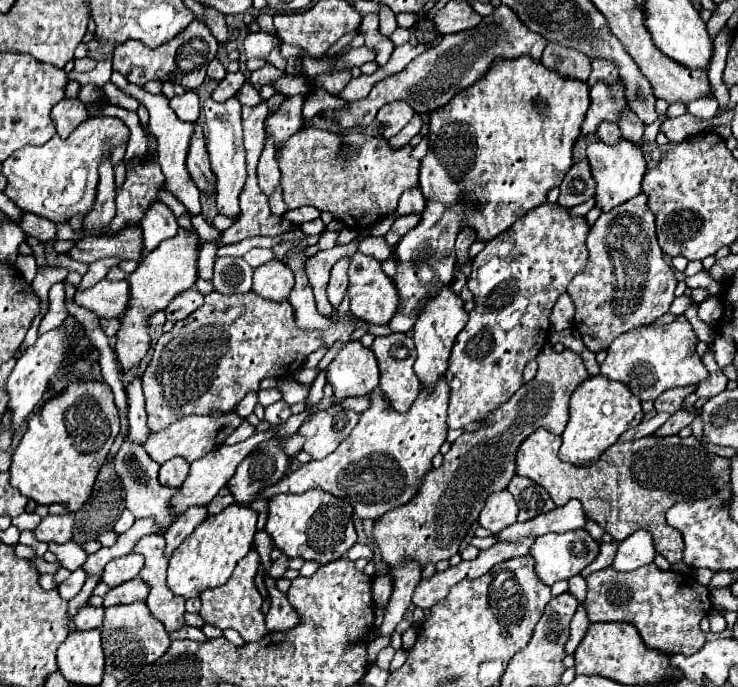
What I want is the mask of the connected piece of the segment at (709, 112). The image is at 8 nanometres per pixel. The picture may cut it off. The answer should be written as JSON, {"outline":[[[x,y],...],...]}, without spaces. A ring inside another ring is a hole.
{"outline":[[[715,97],[700,98],[689,103],[687,110],[700,119],[708,120],[716,115],[718,100]]]}

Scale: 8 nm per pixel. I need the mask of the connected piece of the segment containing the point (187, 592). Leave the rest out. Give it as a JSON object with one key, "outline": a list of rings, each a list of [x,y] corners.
{"outline":[[[231,504],[223,512],[205,518],[193,530],[193,534],[187,536],[179,548],[175,548],[169,560],[167,586],[183,598],[197,598],[205,588],[225,584],[231,578],[237,562],[251,550],[255,532],[257,532],[257,512],[247,506]]]}

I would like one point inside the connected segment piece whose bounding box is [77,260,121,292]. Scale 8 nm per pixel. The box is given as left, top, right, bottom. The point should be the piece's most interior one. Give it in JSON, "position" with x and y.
{"position":[97,271]}

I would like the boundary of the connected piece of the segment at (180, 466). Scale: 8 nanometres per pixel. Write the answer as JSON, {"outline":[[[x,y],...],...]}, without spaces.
{"outline":[[[171,458],[167,460],[161,470],[159,470],[159,482],[163,486],[171,486],[171,488],[179,488],[183,484],[183,480],[187,478],[189,472],[189,462],[183,458]]]}

